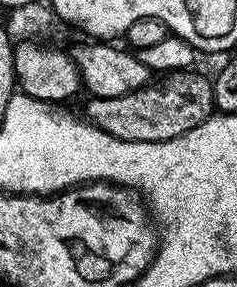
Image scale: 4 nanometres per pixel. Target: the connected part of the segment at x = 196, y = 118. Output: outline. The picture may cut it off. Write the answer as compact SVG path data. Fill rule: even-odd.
M195 69L169 73L159 82L153 80L134 92L126 92L113 98L87 99L83 117L92 125L102 128L118 140L131 142L165 142L174 140L212 117L216 110L213 79L204 74L195 74Z

